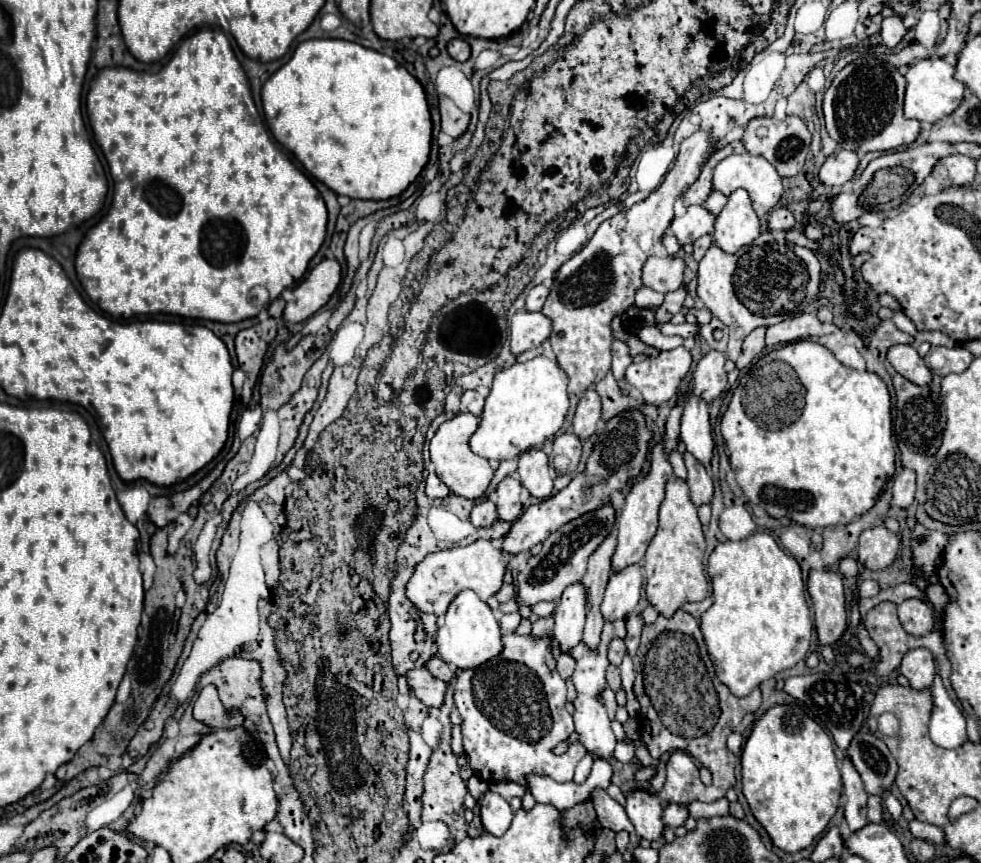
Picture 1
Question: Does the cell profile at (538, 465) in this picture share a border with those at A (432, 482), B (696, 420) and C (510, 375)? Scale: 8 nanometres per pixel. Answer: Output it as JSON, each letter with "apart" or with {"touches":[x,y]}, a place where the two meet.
{"A":"apart","B":"apart","C":{"touches":[529,449]}}

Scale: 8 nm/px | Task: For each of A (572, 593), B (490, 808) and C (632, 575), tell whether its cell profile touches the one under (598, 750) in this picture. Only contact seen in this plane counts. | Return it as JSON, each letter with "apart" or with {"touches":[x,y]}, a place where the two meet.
{"A":{"touches":[574,647]},"B":"apart","C":{"touches":[614,620]}}

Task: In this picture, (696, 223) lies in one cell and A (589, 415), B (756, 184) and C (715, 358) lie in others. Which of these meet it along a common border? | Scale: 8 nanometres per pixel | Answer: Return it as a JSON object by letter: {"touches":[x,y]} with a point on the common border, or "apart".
{"A":"apart","B":"apart","C":"apart"}

